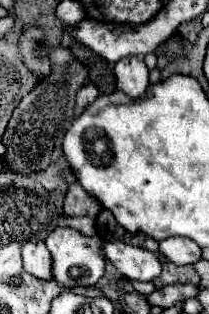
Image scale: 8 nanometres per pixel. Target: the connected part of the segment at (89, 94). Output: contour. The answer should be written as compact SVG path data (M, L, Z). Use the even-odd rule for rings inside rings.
M87 83L81 91L77 91L77 105L79 107L87 107L89 103L93 103L93 99L99 95L97 87L93 83Z

